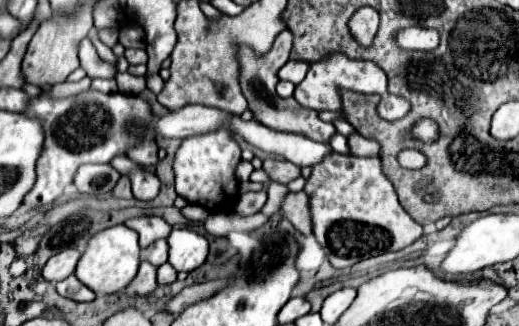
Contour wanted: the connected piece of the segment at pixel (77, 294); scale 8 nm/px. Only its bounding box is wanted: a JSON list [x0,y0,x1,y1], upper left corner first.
[57,275,95,301]

